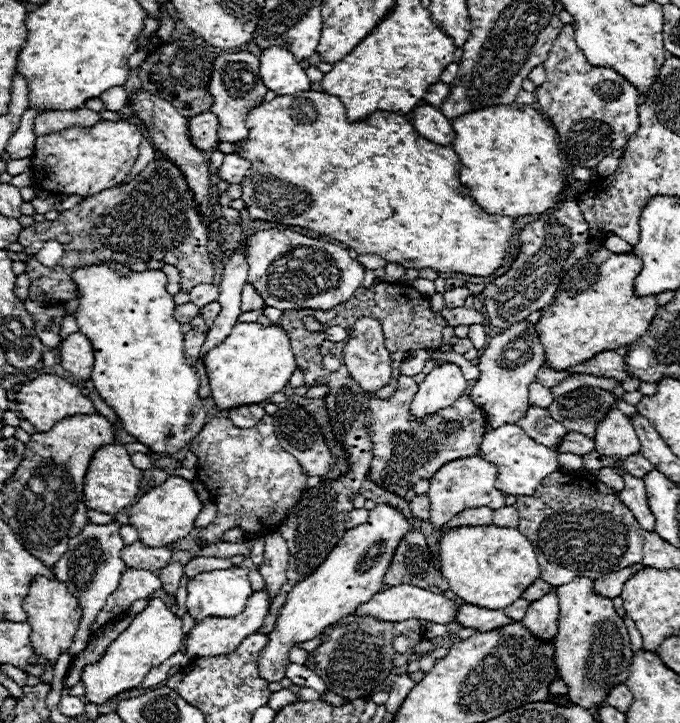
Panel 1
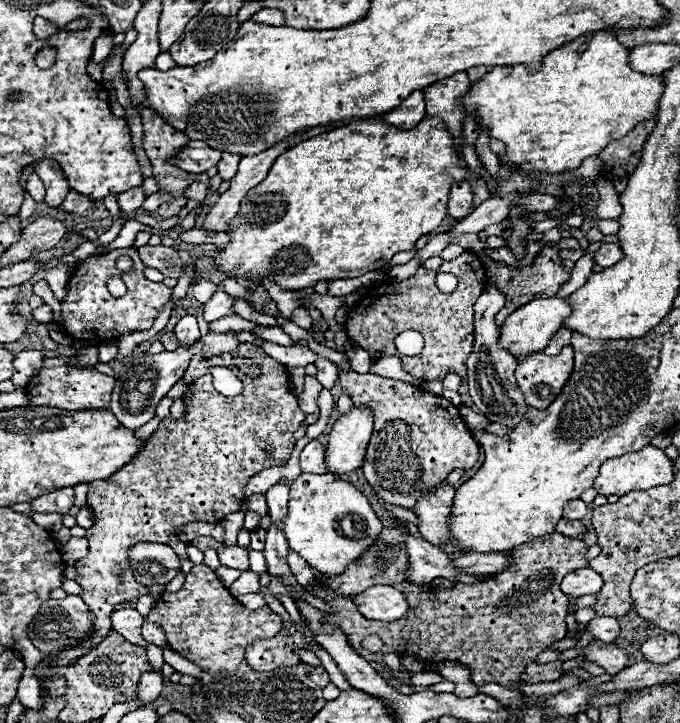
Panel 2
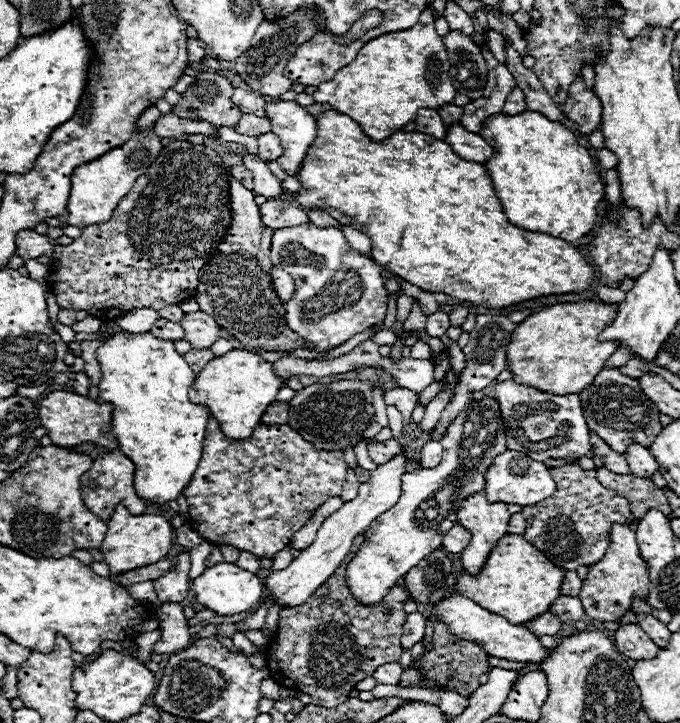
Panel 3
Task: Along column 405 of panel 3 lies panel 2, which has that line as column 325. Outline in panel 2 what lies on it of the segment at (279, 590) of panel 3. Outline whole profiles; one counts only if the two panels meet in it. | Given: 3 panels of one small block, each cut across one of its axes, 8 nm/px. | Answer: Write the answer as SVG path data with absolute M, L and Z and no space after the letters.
M352 406L348 414L342 414L332 426L326 446L326 472L338 478L352 474L362 466L368 438L372 434L372 412Z

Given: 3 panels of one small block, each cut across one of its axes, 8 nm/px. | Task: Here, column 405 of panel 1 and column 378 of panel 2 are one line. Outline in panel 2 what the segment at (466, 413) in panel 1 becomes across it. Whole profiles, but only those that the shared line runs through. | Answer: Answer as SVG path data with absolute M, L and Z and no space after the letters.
M338 366L338 380L342 386L342 392L347 394L354 405L368 406L374 412L374 432L366 450L366 458L362 464L366 480L372 484L376 494L392 506L402 508L414 508L416 502L428 492L434 490L438 484L442 484L452 470L470 470L478 462L480 446L470 436L466 424L462 422L462 416L458 408L440 396L434 396L422 388L416 388L402 380L382 378L376 374L356 374L352 370L344 372Z

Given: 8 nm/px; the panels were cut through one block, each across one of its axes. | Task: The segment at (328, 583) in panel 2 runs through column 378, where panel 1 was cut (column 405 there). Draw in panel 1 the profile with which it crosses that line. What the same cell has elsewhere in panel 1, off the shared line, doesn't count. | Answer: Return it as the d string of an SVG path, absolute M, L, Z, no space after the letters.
M410 530L398 550L394 552L394 562L384 578L388 586L410 584L410 586L438 586L440 590L448 590L448 584L440 576L440 556L434 548L426 544L422 532Z

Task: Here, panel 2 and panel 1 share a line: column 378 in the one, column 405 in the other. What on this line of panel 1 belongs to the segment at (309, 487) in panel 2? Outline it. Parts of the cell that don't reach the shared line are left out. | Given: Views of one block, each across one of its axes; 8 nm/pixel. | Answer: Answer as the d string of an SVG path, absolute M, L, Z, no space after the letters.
M386 504L374 506L370 510L370 516L368 516L368 522L366 524L356 526L352 530L346 530L344 538L326 556L326 560L322 562L322 566L318 566L318 570L314 570L314 574L310 574L308 578L304 578L302 582L298 582L298 586L294 586L294 590L290 590L290 594L286 596L286 602L284 602L280 614L278 614L276 626L268 634L268 644L264 646L264 650L262 650L260 658L258 658L258 674L260 674L260 678L264 678L266 682L280 682L282 678L286 678L286 668L290 666L288 652L294 646L320 636L326 626L336 624L344 616L350 616L356 610L358 604L368 602L378 590L382 590L382 578L384 578L384 574L386 574L386 570L390 566L392 554L394 554L398 542L402 540L402 536L408 530L412 530L410 522L398 510L394 510L392 506L386 506Z

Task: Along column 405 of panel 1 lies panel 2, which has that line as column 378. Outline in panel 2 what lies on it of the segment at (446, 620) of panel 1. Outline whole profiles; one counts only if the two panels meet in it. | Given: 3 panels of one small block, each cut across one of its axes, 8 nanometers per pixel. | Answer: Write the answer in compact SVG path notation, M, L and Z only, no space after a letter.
M376 584L354 596L354 604L358 606L362 616L380 622L396 622L404 618L410 610L404 594L394 586L386 584Z

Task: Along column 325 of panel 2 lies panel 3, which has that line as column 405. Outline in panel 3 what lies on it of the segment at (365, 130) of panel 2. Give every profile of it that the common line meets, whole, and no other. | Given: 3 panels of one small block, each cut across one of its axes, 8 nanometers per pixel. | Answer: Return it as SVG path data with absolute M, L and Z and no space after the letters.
M334 110L324 112L318 120L318 136L314 140L314 144L310 146L310 152L306 154L306 162L300 168L300 174L296 176L302 182L302 190L298 192L298 202L304 208L310 206L320 206L322 210L326 210L332 218L336 218L342 224L352 224L354 228L362 230L364 234L370 236L372 240L372 254L374 254L374 262L378 262L378 266L398 274L400 278L408 280L410 284L426 290L426 292L442 292L448 294L460 302L470 302L474 306L484 306L490 310L502 310L526 300L534 300L534 298L542 298L542 296L554 296L554 294L572 294L572 292L586 292L592 282L596 280L596 268L570 244L564 242L560 238L548 236L548 234L540 234L540 232L528 232L528 230L520 230L518 226L510 224L502 204L496 196L496 190L492 186L492 180L486 172L486 168L478 162L468 162L462 160L458 154L454 154L454 150L450 148L450 144L436 140L428 134L420 134L420 132L396 132L392 136L388 136L382 142L372 142L368 140L368 136L364 136L364 132L360 130L360 126L350 118L350 116L342 116Z

